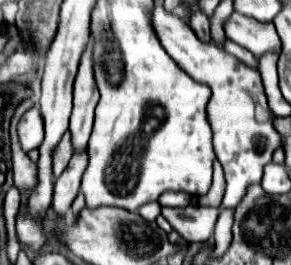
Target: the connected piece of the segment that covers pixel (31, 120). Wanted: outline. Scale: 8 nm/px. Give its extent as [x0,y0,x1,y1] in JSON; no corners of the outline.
[17,108,43,152]

